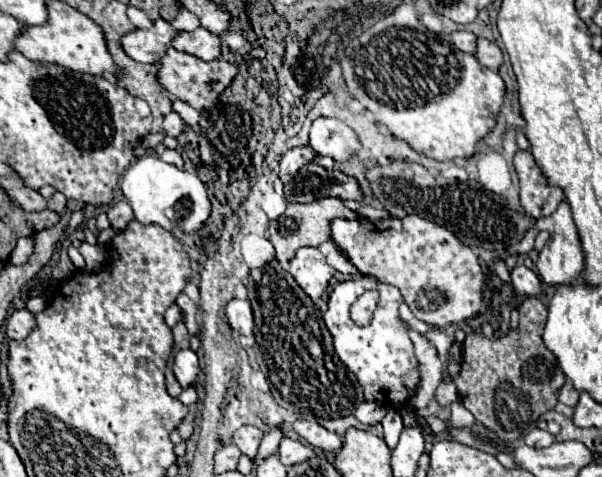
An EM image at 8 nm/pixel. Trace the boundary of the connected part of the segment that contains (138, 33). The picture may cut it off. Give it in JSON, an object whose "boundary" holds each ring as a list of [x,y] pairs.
{"boundary":[[[163,18],[155,20],[149,30],[133,30],[121,38],[121,46],[129,58],[143,64],[155,64],[171,46],[177,30]]]}

